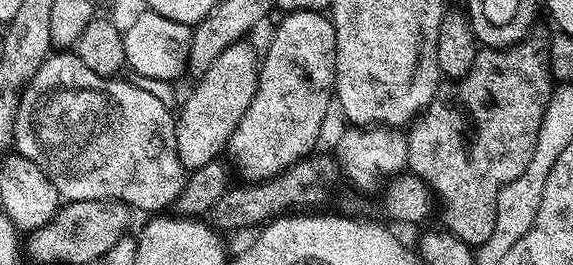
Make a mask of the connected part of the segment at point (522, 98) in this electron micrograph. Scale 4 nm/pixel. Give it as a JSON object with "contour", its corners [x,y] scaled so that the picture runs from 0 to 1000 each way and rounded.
{"contour":[[[935,113],[916,136],[913,151],[906,151],[902,166],[892,166],[887,181],[839,177],[832,192],[817,275],[805,291],[803,302],[770,313],[768,328],[761,336],[759,355],[754,358],[754,377],[742,396],[738,419],[733,423],[726,449],[717,457],[716,479],[710,487],[710,630],[716,638],[717,660],[731,664],[747,698],[749,713],[764,743],[766,766],[768,755],[775,766],[773,857],[794,883],[808,921],[836,928],[848,913],[848,898],[855,898],[855,883],[862,883],[866,751],[869,747],[869,732],[892,679],[902,679],[918,642],[918,626],[925,626],[925,596],[932,596],[932,551],[939,536],[939,491],[946,475],[946,445],[953,430],[956,389],[967,343],[963,268],[956,257],[956,155],[958,140],[955,132],[948,136],[941,113]]]}

